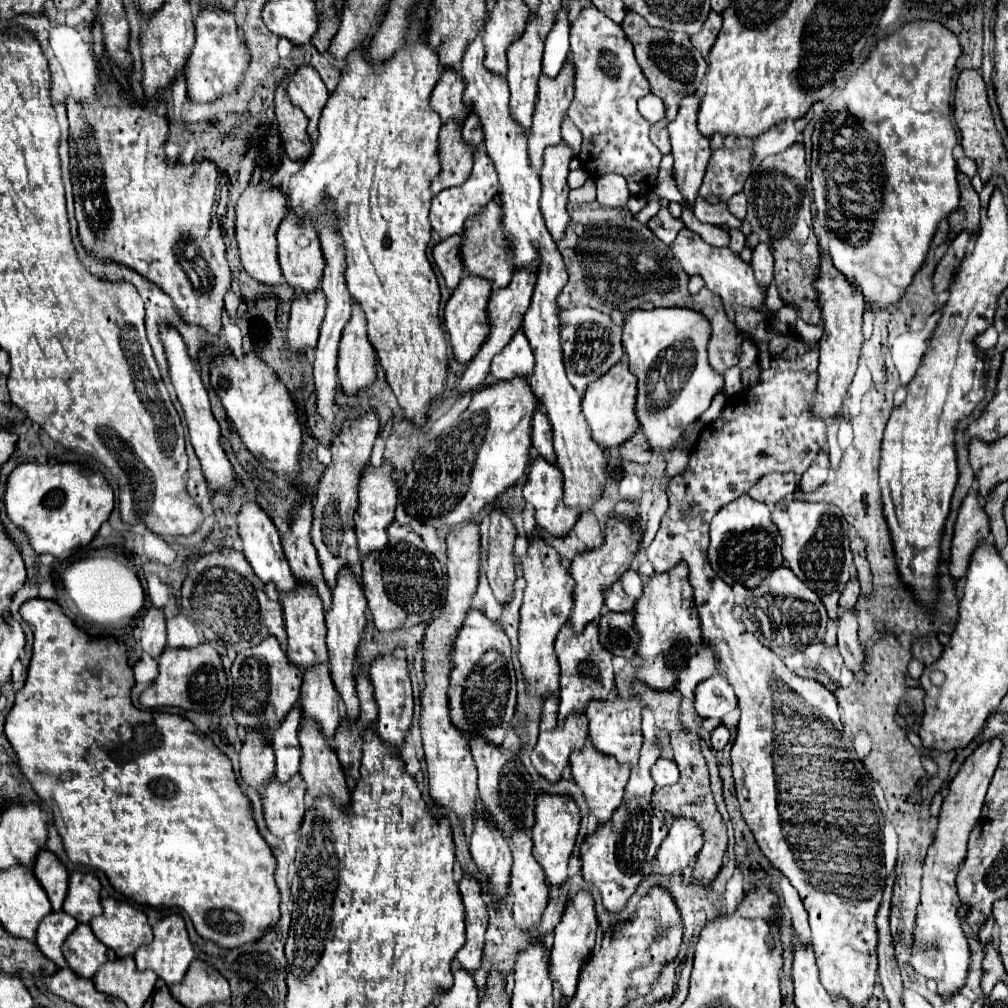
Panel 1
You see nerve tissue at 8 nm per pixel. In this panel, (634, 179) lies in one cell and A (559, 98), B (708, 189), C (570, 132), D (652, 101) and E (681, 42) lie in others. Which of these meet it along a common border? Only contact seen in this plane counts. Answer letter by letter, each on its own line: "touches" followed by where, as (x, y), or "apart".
A: touches (573, 85)
B: apart
C: touches (579, 131)
D: touches (639, 110)
E: touches (635, 58)

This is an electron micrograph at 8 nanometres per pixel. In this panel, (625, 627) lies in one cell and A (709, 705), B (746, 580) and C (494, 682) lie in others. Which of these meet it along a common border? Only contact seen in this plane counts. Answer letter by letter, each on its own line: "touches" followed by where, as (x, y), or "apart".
A: apart
B: apart
C: apart

